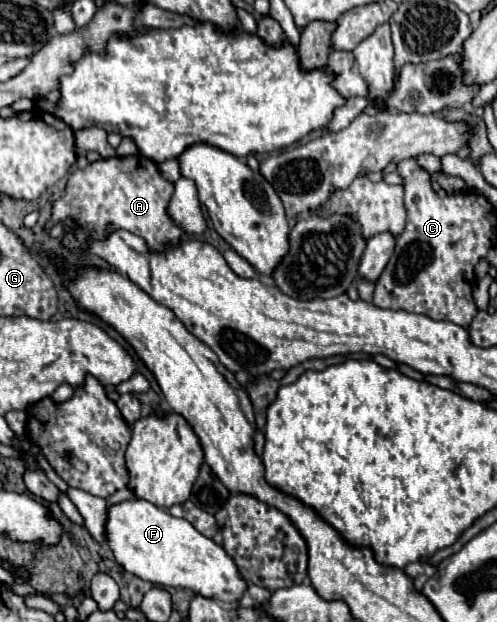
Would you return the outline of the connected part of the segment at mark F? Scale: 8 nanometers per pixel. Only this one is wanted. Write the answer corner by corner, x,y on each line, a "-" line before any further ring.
129,499
107,507
105,543
125,571
161,587
191,589
203,597
215,595
227,603
239,601
247,589
245,579
225,549
201,535
189,521
177,519
145,499

